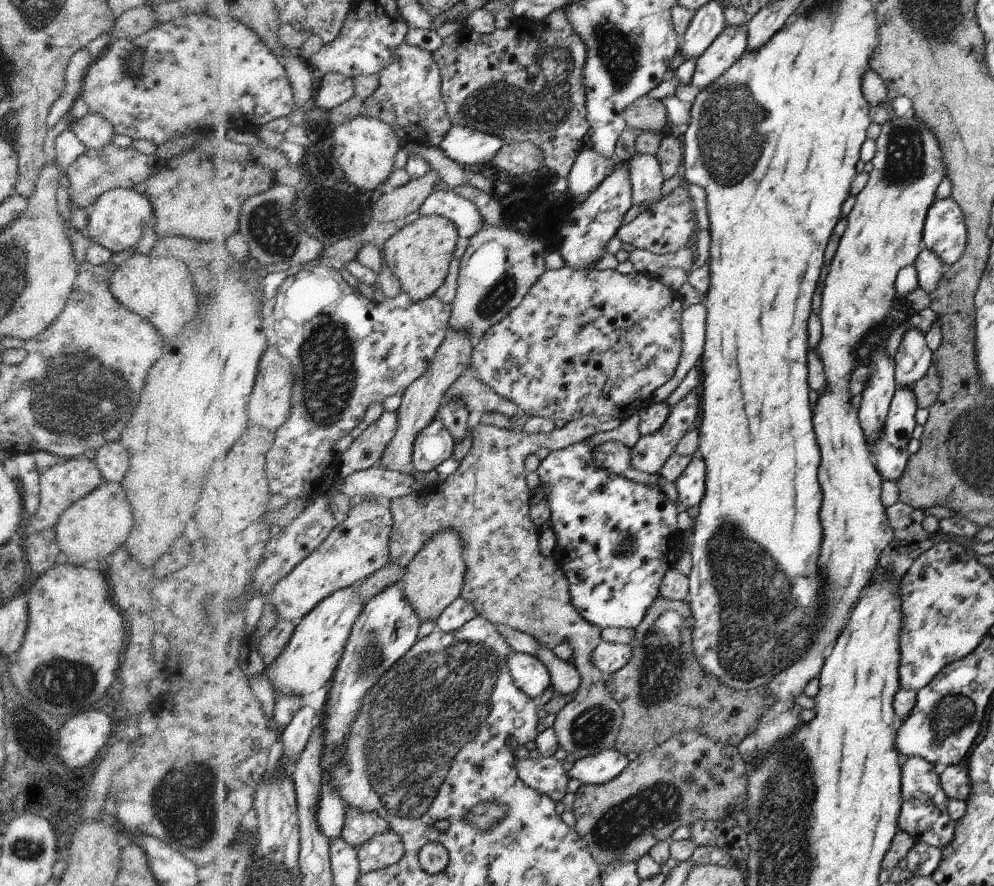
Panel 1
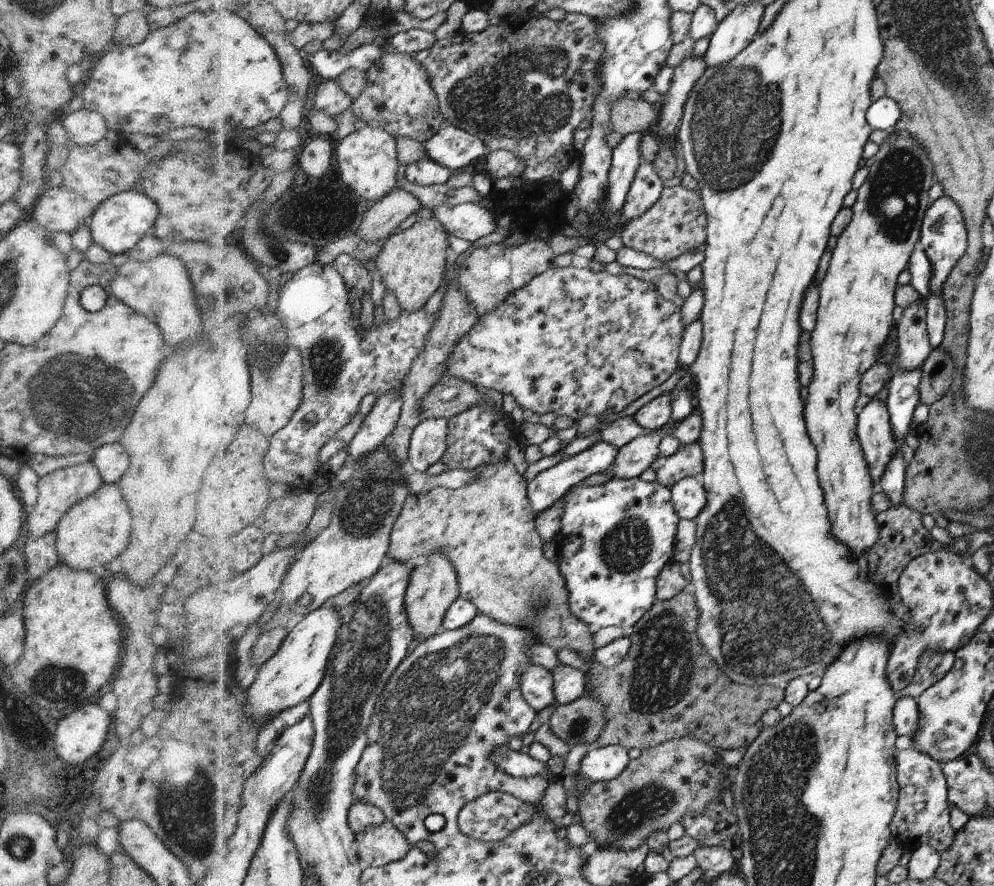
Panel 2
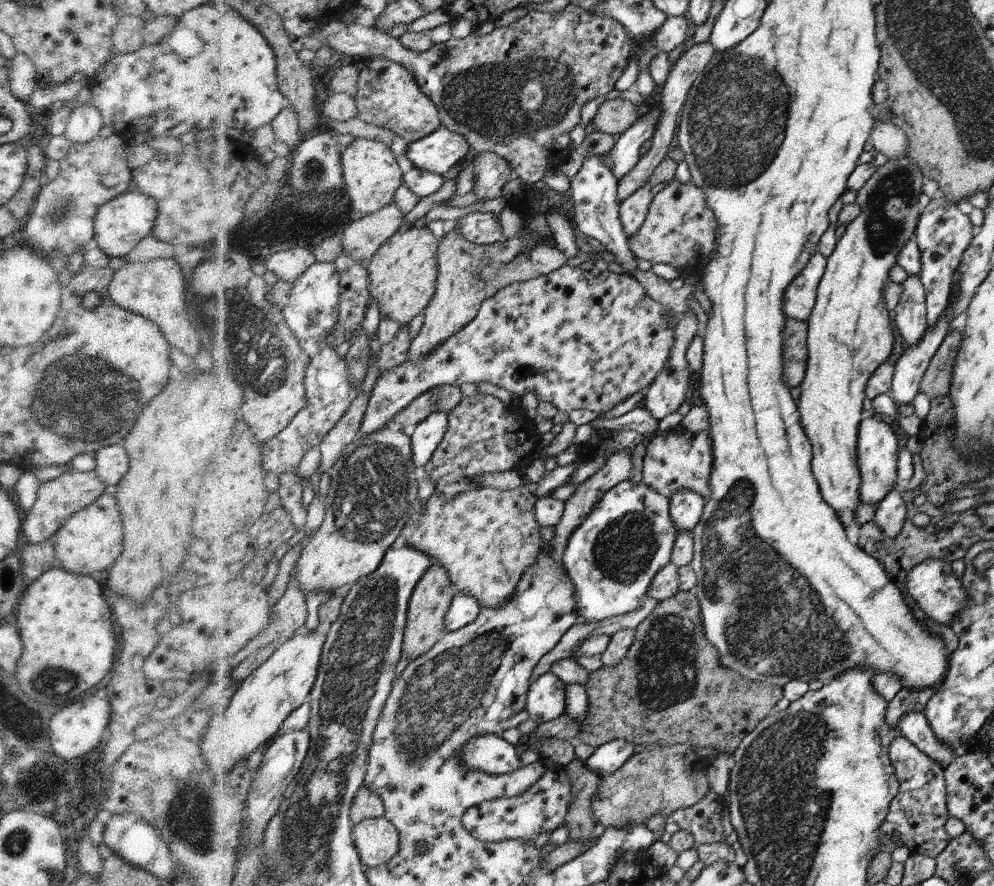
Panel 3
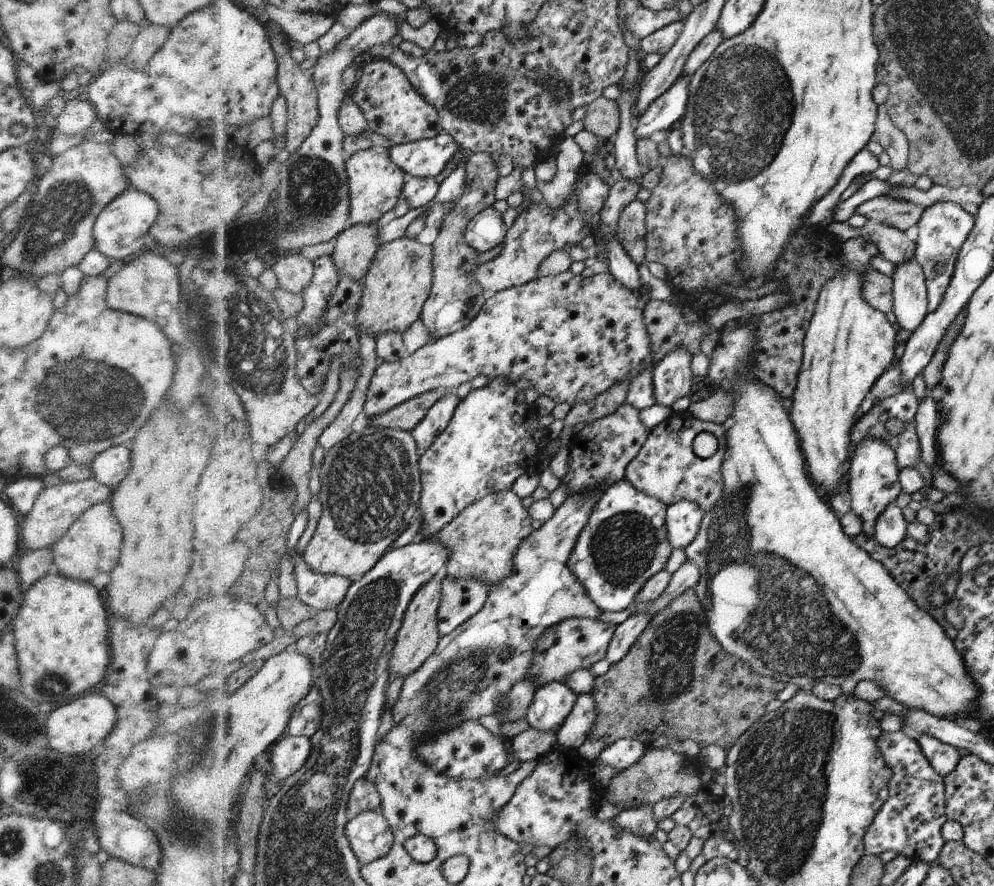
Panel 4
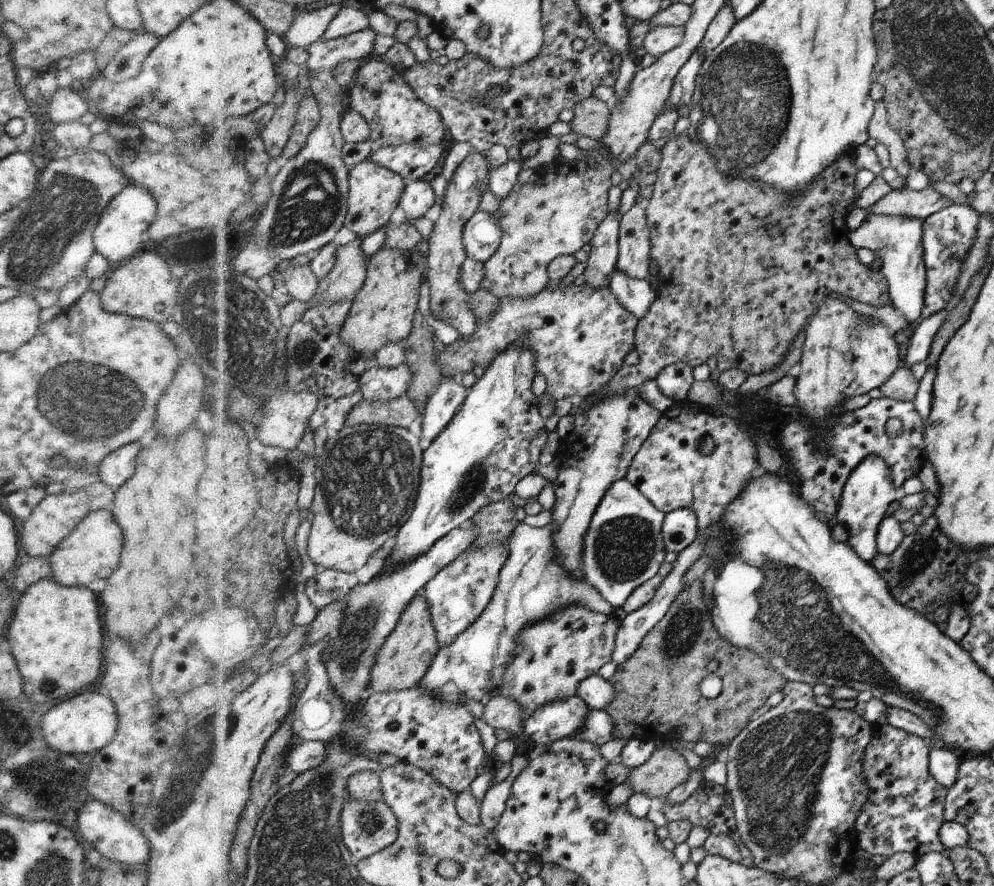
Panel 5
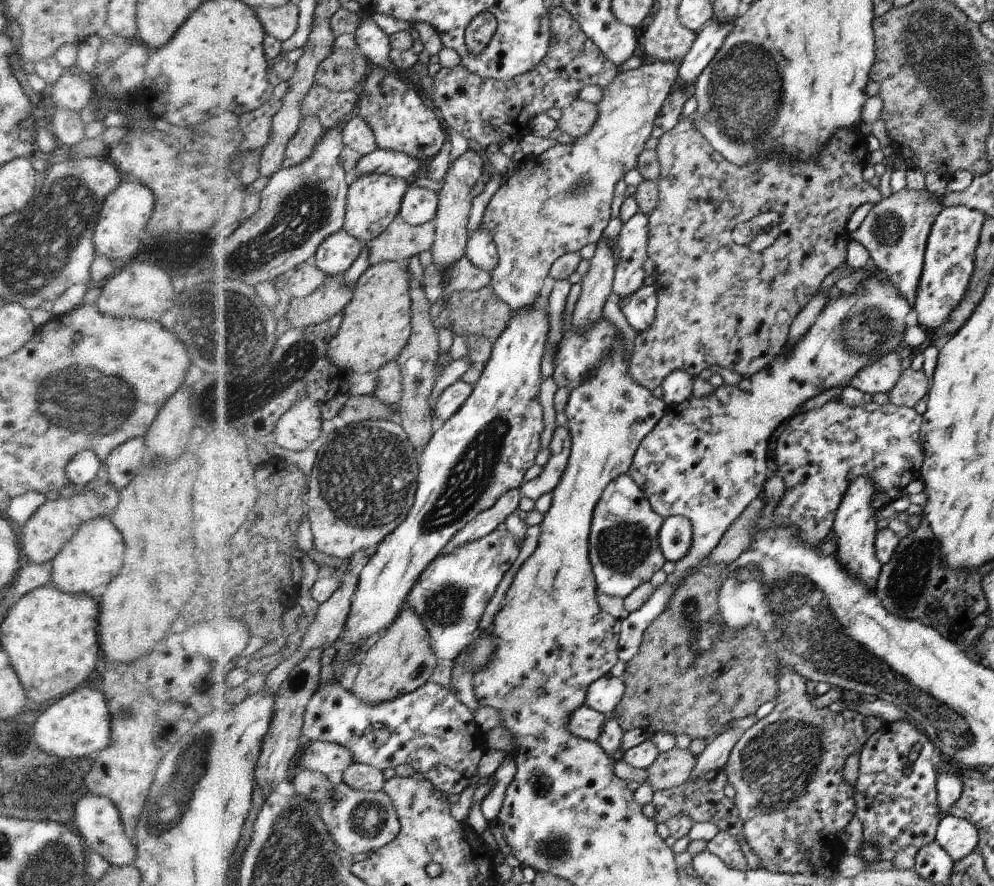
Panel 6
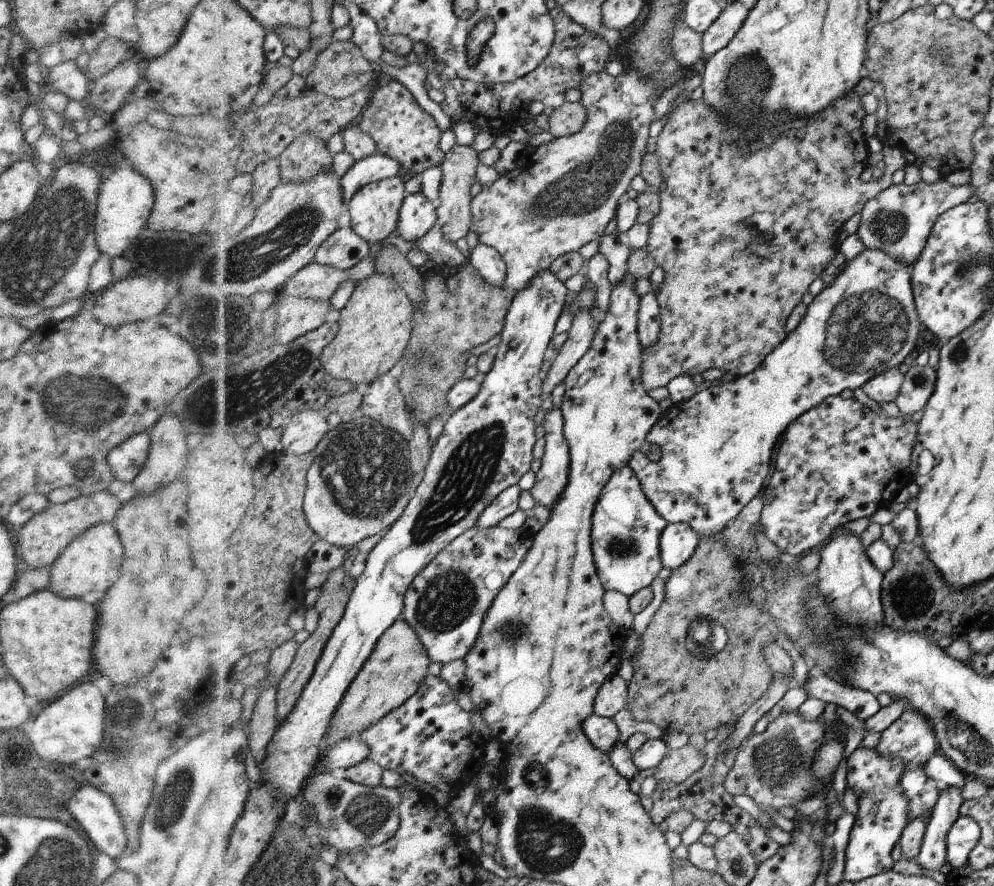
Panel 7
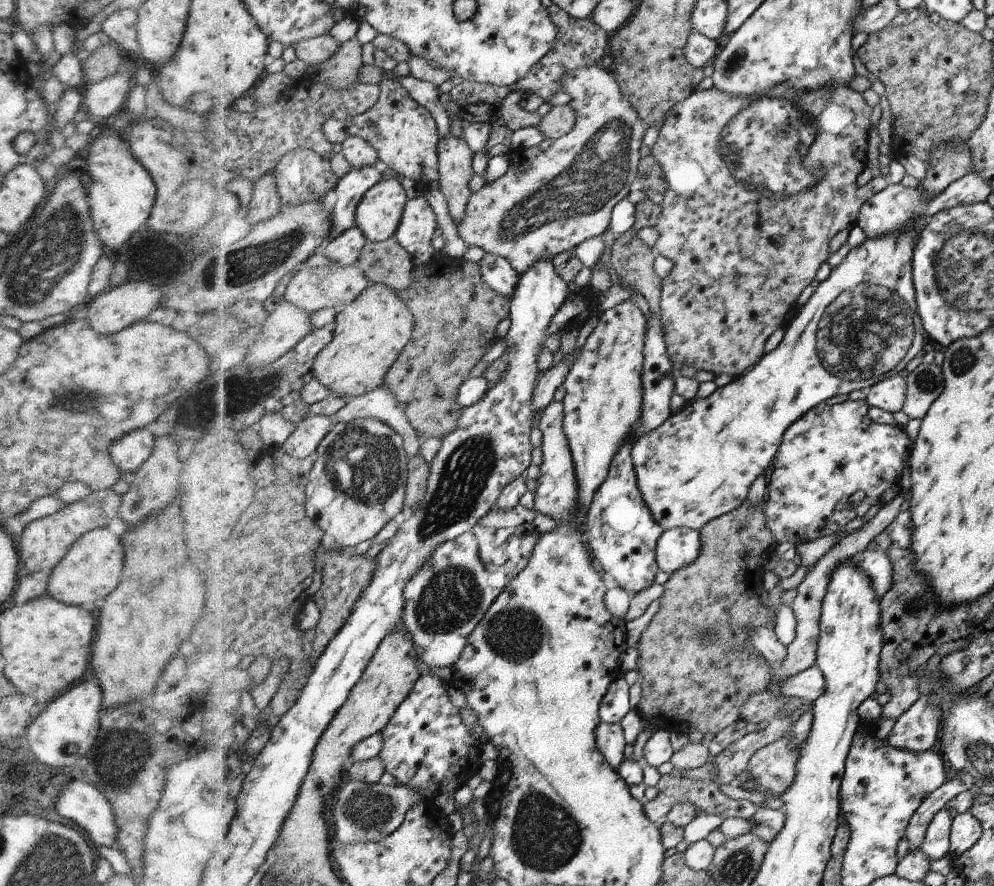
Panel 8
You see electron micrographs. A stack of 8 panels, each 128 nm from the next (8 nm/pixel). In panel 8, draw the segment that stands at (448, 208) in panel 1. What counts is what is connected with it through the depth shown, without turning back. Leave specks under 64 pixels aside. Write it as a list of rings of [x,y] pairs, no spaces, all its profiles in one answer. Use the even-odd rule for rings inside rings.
[[[486,253],[478,266],[488,287],[496,294],[512,298],[520,276],[504,257]]]

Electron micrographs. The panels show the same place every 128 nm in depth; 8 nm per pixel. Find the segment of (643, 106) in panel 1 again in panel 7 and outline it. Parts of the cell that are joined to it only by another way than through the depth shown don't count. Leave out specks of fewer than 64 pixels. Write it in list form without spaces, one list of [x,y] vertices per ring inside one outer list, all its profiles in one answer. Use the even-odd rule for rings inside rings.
[[[579,101],[564,103],[550,114],[547,131],[554,139],[571,136],[584,128],[586,118],[586,108]]]

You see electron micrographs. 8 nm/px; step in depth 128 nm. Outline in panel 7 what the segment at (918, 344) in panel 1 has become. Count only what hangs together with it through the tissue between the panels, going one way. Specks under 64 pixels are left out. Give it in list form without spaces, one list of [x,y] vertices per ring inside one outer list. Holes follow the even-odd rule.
[[[945,178],[934,184],[921,181],[916,185],[891,185],[864,206],[857,234],[865,249],[882,250],[894,260],[902,260],[912,268],[920,258],[936,220],[944,212],[973,200],[973,197],[974,190],[970,190],[970,183],[955,187]]]

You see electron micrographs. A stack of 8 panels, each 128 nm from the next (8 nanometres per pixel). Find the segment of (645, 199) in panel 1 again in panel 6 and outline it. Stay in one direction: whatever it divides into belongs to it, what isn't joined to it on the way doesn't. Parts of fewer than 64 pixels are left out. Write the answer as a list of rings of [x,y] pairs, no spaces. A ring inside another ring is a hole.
[[[636,212],[622,224],[618,238],[618,263],[615,266],[613,296],[619,300],[632,296],[644,285],[647,276],[647,248],[650,240],[650,219]]]

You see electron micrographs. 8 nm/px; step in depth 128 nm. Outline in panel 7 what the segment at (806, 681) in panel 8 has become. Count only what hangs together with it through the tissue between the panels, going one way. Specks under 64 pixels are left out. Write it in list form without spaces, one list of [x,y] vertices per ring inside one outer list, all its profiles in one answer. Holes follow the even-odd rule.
[[[818,666],[808,672],[808,681],[803,688],[809,698],[822,700],[829,706],[843,707],[860,721],[868,720],[878,710],[876,695],[832,680]]]

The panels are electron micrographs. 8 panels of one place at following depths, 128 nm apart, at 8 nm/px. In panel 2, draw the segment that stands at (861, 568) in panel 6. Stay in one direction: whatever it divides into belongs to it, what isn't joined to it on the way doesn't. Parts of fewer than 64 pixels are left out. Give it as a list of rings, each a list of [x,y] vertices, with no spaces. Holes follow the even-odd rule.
[[[877,396],[871,398],[860,412],[859,440],[872,474],[872,482],[879,484],[884,470],[887,470],[896,453],[896,441],[886,401],[878,400]]]

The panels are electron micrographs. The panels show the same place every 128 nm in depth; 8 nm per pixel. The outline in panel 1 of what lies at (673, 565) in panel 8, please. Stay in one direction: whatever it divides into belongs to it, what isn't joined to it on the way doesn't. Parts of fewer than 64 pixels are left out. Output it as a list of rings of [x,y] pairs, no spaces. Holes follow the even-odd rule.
[[[698,454],[692,458],[690,466],[675,484],[676,492],[678,492],[677,502],[684,508],[700,505],[706,496],[706,463]]]

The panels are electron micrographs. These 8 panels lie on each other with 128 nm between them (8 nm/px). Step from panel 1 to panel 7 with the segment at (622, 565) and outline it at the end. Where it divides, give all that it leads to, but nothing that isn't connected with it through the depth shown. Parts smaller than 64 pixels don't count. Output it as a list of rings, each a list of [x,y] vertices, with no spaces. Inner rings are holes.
[[[629,466],[616,469],[599,497],[591,524],[591,548],[600,582],[606,592],[620,592],[629,598],[651,585],[662,570],[659,542],[668,523],[668,519],[660,515],[644,495],[635,472]]]

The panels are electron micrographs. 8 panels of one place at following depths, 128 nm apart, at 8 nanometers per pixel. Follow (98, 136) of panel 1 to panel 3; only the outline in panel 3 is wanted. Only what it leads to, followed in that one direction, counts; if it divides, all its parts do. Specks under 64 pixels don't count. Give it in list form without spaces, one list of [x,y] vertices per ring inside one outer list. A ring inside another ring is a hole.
[[[84,104],[71,110],[64,135],[73,144],[86,143],[98,137],[103,127],[102,114],[95,107]]]

